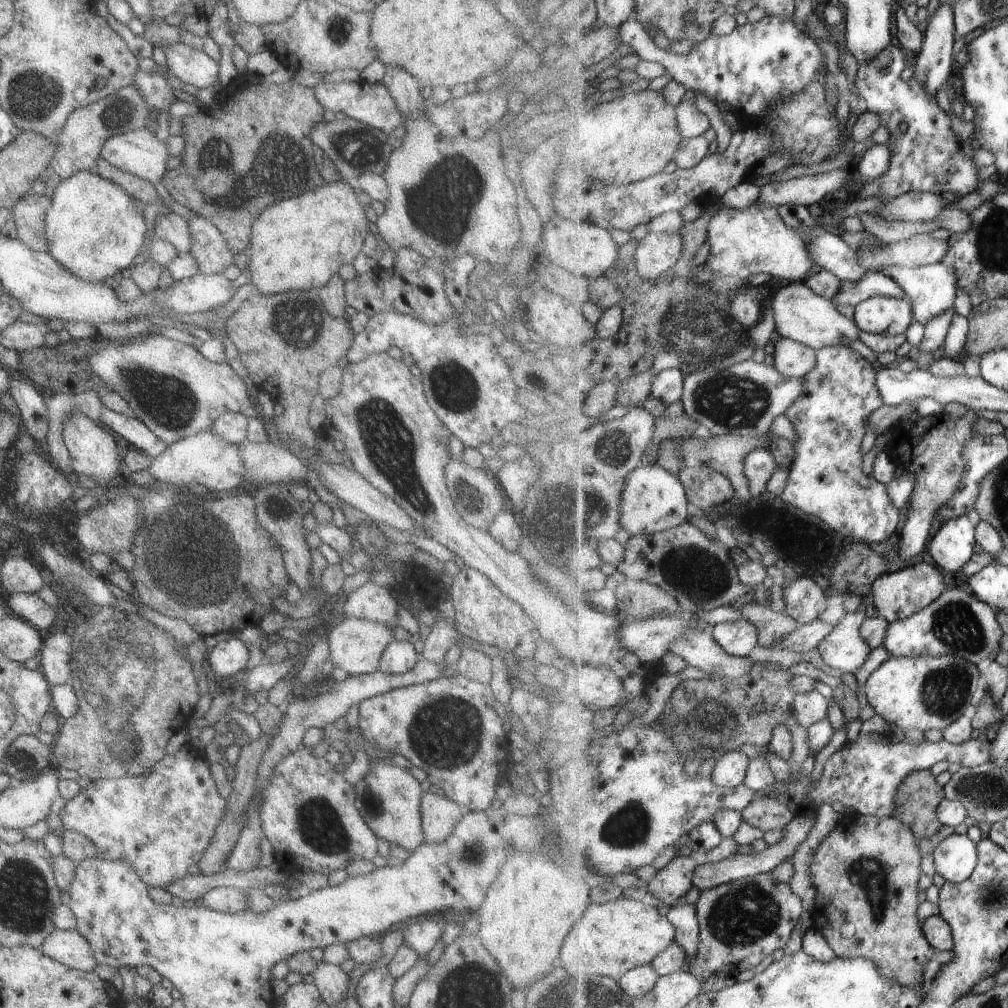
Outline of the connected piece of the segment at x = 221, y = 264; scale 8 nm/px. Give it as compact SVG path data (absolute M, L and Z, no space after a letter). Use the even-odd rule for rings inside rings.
M195 215L185 220L190 234L187 252L196 262L198 272L204 275L221 274L232 263L234 255L222 234L201 216Z

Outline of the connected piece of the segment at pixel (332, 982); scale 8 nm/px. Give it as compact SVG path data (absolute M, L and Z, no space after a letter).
M323 962L312 972L312 983L316 986L320 998L325 1004L334 1005L345 999L348 988L348 975L341 971L338 964Z

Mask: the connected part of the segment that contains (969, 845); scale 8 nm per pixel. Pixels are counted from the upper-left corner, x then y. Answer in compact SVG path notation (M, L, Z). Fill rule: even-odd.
M953 833L940 843L934 843L933 855L936 872L941 874L946 882L961 883L974 874L979 864L979 844L973 842L969 836Z

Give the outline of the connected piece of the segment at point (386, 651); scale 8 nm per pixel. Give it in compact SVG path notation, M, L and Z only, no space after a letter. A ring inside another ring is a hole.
M393 638L382 650L377 670L387 674L401 674L416 664L417 657L410 640L398 641Z

